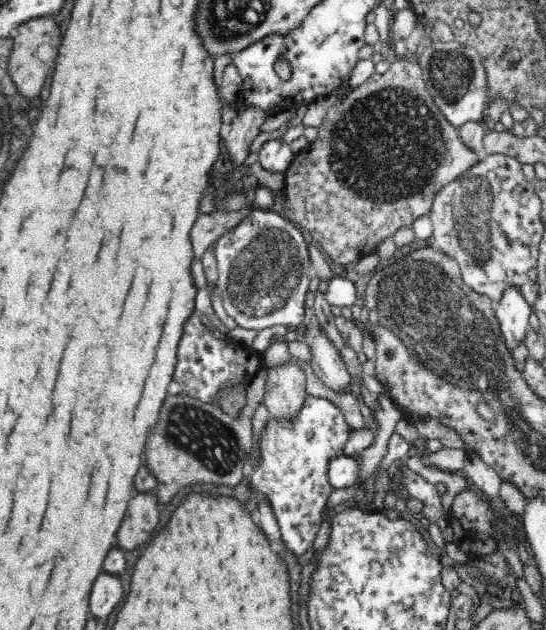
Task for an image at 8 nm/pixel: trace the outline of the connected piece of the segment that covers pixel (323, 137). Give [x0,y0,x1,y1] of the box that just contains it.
[276,58,479,264]

